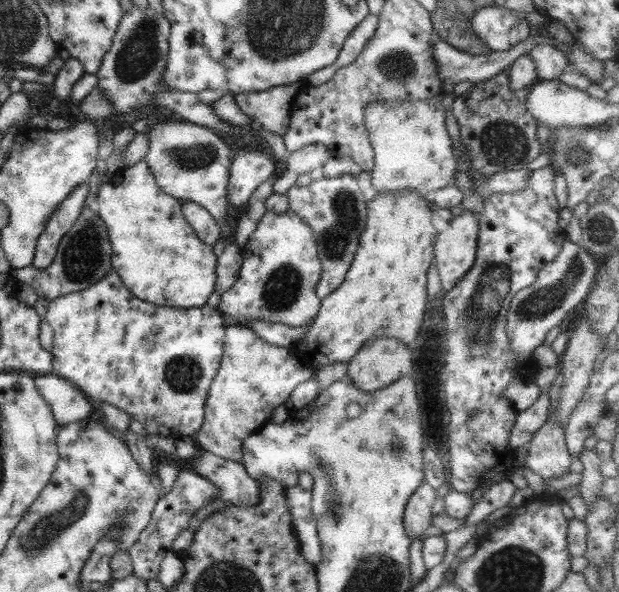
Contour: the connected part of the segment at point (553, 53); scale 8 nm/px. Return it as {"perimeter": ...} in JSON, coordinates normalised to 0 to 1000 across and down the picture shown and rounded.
{"perimeter":[[[885,73],[869,74],[856,84],[856,96],[866,106],[866,123],[871,135],[900,133],[908,122],[922,115],[918,95],[913,95],[900,79]]]}

